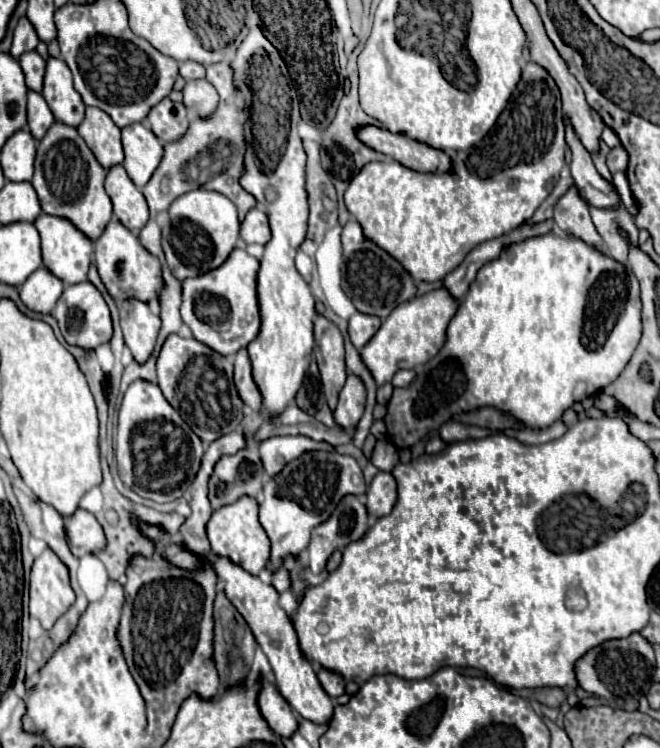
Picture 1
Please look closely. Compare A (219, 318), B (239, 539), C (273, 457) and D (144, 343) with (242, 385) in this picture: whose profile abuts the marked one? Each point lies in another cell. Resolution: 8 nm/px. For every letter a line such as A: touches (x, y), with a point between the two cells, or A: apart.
A: touches (238, 351)
B: apart
C: apart
D: apart

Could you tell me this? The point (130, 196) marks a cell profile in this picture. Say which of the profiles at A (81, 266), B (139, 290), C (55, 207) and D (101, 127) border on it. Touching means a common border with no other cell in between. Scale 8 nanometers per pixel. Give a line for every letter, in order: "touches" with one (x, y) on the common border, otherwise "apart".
A: apart
B: touches (123, 224)
C: touches (107, 194)
D: touches (114, 165)

